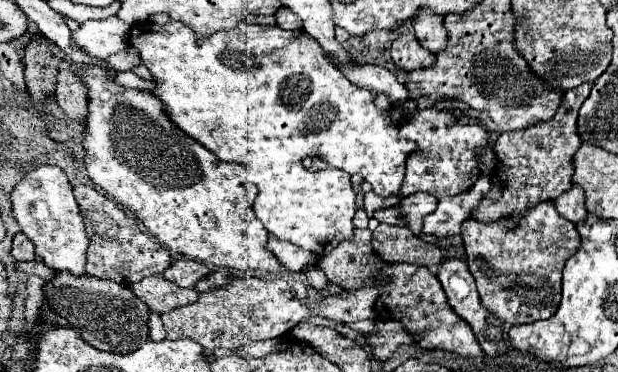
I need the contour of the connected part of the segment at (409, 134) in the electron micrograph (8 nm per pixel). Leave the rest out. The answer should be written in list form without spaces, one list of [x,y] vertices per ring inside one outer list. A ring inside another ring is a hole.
[[[418,110],[410,120],[406,120],[400,128],[400,136],[406,140],[416,142],[420,150],[412,152],[406,160],[406,176],[402,192],[396,198],[382,198],[378,194],[366,194],[364,196],[364,210],[368,218],[380,208],[396,206],[402,196],[414,194],[414,192],[430,192],[436,198],[456,196],[474,186],[474,182],[482,176],[482,170],[478,166],[480,162],[480,150],[490,142],[488,132],[482,126],[462,124],[458,118],[448,110]]]

